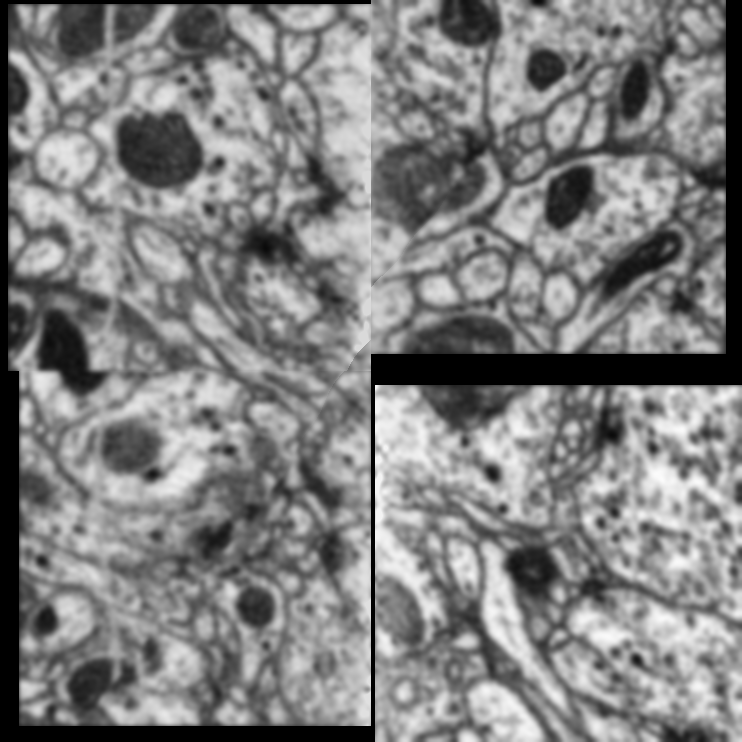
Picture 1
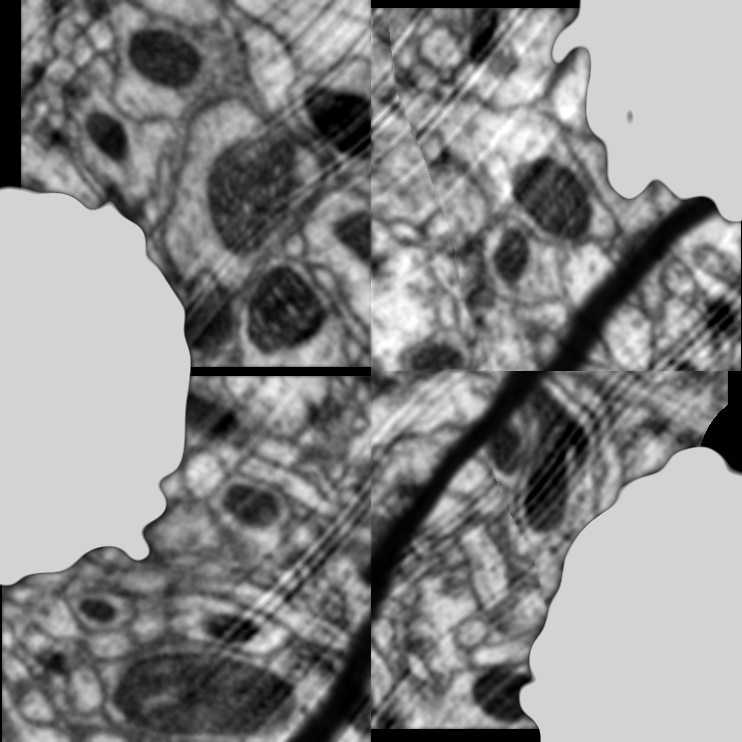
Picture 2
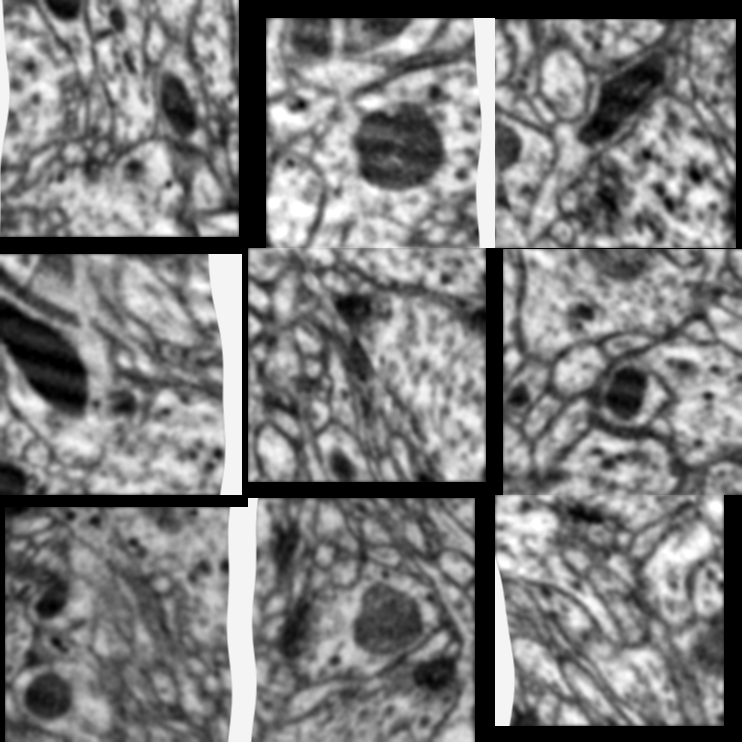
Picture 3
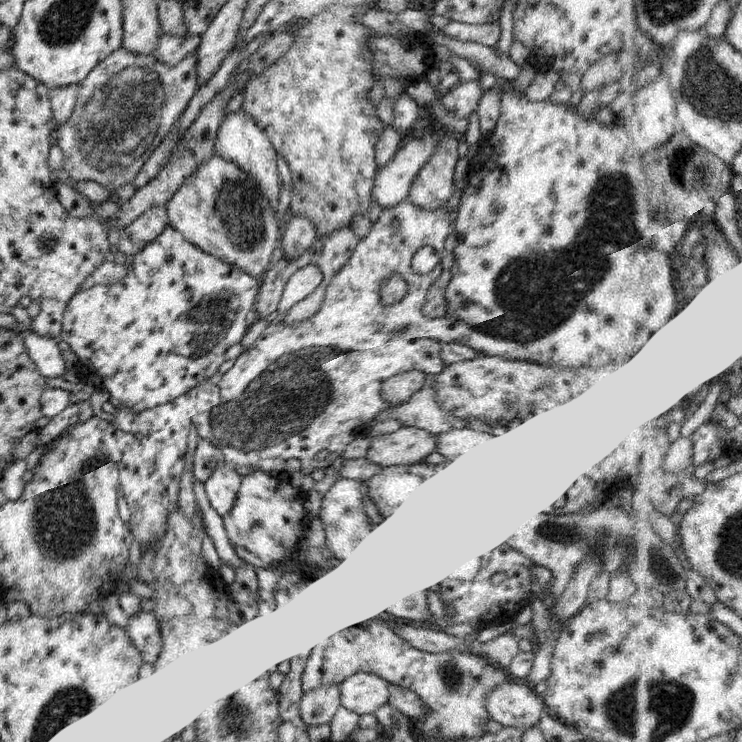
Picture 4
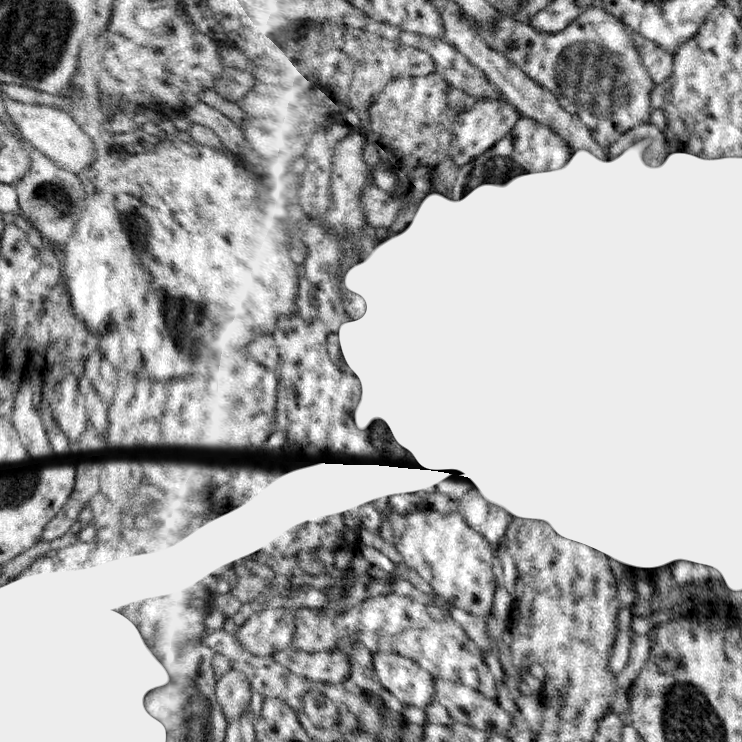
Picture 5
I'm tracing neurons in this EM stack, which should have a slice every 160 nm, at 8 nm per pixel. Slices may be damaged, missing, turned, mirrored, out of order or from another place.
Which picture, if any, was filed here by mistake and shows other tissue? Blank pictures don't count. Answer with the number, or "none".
2

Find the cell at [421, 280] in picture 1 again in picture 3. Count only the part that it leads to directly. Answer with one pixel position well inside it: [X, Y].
[713, 589]

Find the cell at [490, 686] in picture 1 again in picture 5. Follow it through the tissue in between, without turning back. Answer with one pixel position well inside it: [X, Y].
[409, 683]

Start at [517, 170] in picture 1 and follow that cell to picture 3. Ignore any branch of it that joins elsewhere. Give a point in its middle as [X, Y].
[539, 420]

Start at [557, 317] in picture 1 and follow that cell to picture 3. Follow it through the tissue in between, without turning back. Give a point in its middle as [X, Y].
[566, 81]

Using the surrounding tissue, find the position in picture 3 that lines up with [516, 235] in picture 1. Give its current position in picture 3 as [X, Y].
[512, 34]

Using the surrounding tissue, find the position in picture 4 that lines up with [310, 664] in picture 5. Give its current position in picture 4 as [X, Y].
[453, 714]

